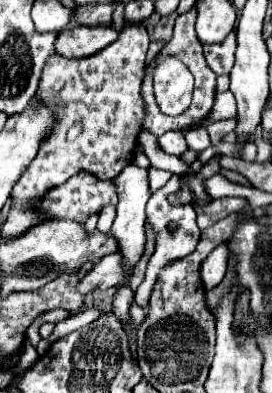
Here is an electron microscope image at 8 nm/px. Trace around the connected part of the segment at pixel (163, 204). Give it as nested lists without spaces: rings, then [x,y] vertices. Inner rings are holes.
[[[172,175],[171,181],[168,181],[165,187],[157,189],[157,193],[153,193],[149,203],[147,203],[147,223],[151,225],[151,229],[155,233],[155,253],[149,259],[143,283],[135,291],[135,303],[141,305],[143,309],[149,307],[149,297],[153,293],[153,285],[157,283],[157,277],[159,277],[161,269],[165,269],[165,265],[193,253],[193,249],[197,247],[199,235],[201,235],[201,231],[199,231],[199,227],[195,223],[195,207],[193,205],[169,205],[168,195],[179,189],[180,176]]]

